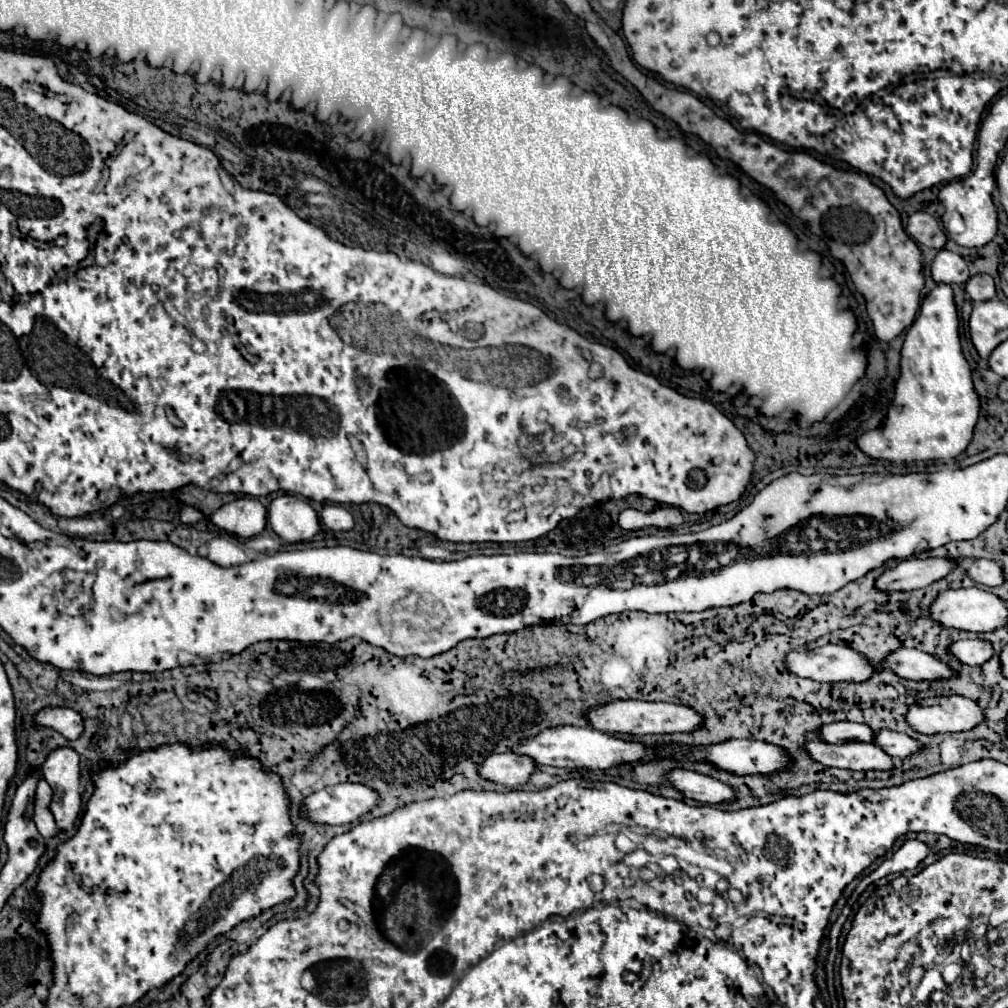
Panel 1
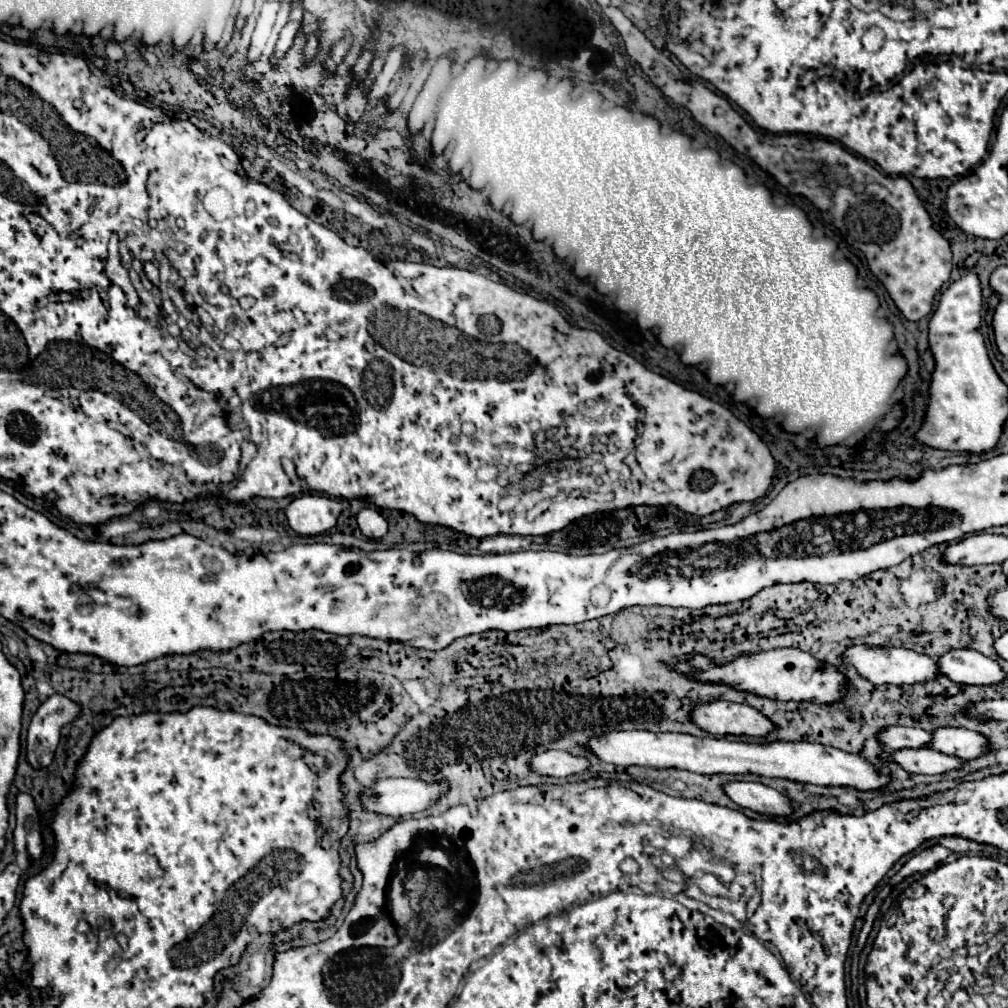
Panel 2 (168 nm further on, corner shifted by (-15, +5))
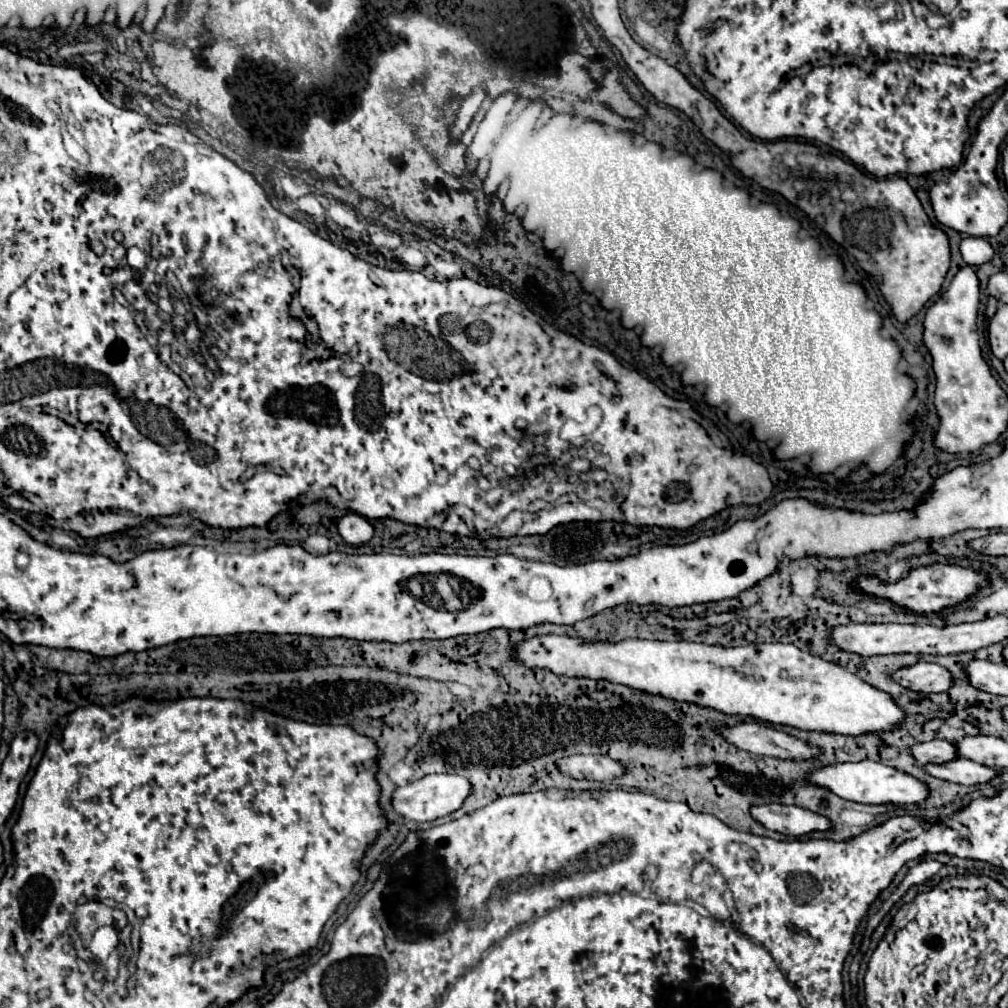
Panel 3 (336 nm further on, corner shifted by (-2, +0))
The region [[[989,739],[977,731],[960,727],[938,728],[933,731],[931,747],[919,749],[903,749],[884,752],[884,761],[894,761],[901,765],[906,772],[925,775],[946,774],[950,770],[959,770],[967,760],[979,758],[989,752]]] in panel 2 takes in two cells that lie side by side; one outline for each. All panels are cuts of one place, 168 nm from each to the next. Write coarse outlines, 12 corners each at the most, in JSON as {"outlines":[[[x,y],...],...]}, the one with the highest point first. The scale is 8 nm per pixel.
{"outlines":[[[960,727],[933,731],[932,750],[967,761],[989,752],[989,739]],[[932,748],[884,752],[906,772],[946,774],[963,768],[959,756]]]}

